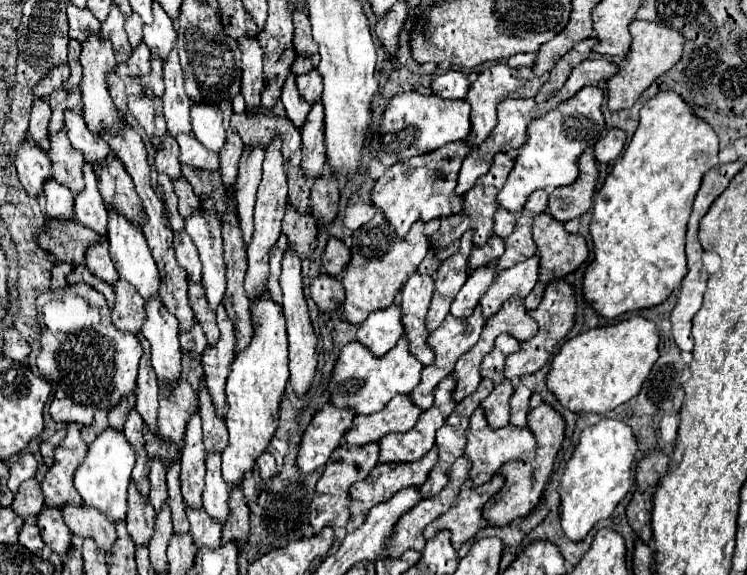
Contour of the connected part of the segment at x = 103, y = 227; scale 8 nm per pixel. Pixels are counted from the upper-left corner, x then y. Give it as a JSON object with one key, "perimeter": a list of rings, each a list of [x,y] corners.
{"perimeter":[[[85,164],[85,190],[75,196],[75,216],[79,222],[99,234],[107,232],[107,208],[97,190],[97,174]]]}

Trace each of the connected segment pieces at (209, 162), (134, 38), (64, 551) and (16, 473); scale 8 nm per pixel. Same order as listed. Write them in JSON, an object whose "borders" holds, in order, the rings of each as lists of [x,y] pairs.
{"borders":[[[[179,134],[177,136],[179,148],[181,148],[181,164],[195,168],[195,170],[203,170],[203,172],[217,172],[219,170],[219,156],[207,148],[203,148],[203,144],[199,144],[199,140],[195,140],[189,134]]],[[[131,14],[125,18],[125,30],[129,36],[129,42],[133,48],[137,48],[143,42],[143,20],[139,14]]],[[[45,508],[37,520],[39,520],[37,526],[41,530],[41,538],[43,538],[45,546],[49,546],[59,556],[67,556],[69,550],[73,548],[73,542],[71,542],[73,534],[67,528],[67,524],[63,522],[61,512]]],[[[21,454],[17,462],[11,464],[11,476],[9,476],[9,490],[11,492],[17,492],[19,486],[29,480],[29,478],[35,478],[37,474],[37,468],[39,468],[39,462],[35,460],[33,454]]]]}

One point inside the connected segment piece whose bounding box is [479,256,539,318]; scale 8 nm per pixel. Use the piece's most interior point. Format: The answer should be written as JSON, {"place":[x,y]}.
{"place":[518,281]}

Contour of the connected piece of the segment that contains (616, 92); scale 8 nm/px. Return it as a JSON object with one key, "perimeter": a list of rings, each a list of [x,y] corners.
{"perimeter":[[[635,20],[631,24],[631,34],[633,34],[633,44],[631,44],[631,54],[629,62],[621,64],[621,72],[613,76],[607,82],[607,106],[609,110],[621,110],[621,108],[631,108],[639,96],[653,84],[655,78],[671,70],[683,56],[685,48],[685,38],[677,30],[657,24],[657,22],[641,22]]]}

